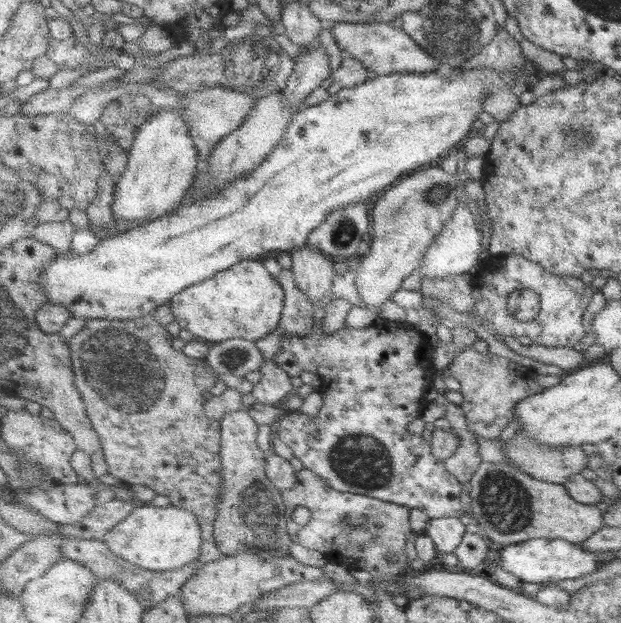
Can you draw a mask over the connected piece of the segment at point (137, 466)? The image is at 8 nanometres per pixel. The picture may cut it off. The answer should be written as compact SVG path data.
M155 314L148 315L139 319L132 320L108 320L108 319L87 319L87 325L74 335L70 340L72 356L75 361L76 385L80 388L80 393L84 401L87 402L88 413L91 416L92 423L100 434L101 440L105 447L108 463L111 465L111 474L128 485L139 484L148 486L155 490L158 495L168 496L175 506L178 508L186 508L190 512L194 512L199 517L200 525L203 526L204 544L201 554L203 564L207 562L214 562L223 558L219 541L215 535L215 525L219 512L219 505L221 503L221 496L223 495L223 488L225 487L224 463L223 463L223 422L216 422L208 417L207 404L210 399L210 392L216 383L220 382L220 376L216 373L210 372L210 362L205 359L197 359L188 356L183 350L176 350L172 343L173 334L169 331L167 326L164 326Z

